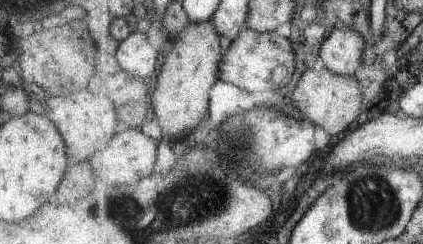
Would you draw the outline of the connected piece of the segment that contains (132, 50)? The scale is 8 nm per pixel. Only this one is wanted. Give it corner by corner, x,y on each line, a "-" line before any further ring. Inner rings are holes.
145,26
136,29
125,41
113,46
123,69
134,76
149,80
149,76
158,66
158,50
150,44

